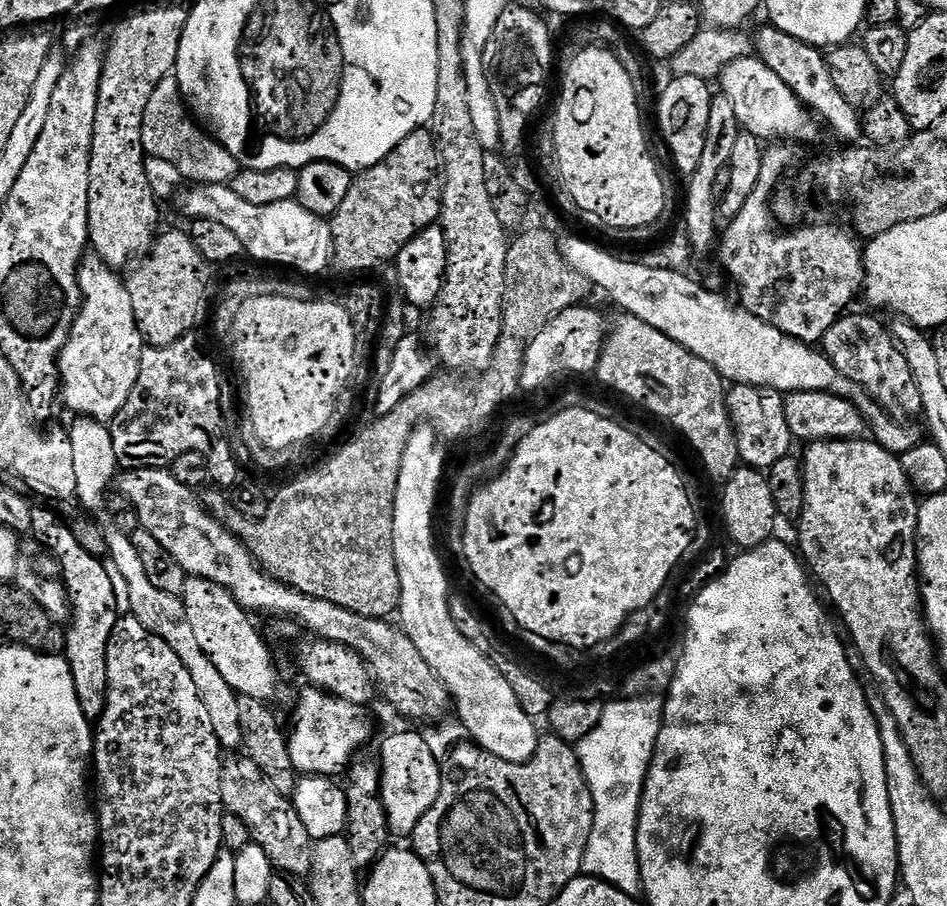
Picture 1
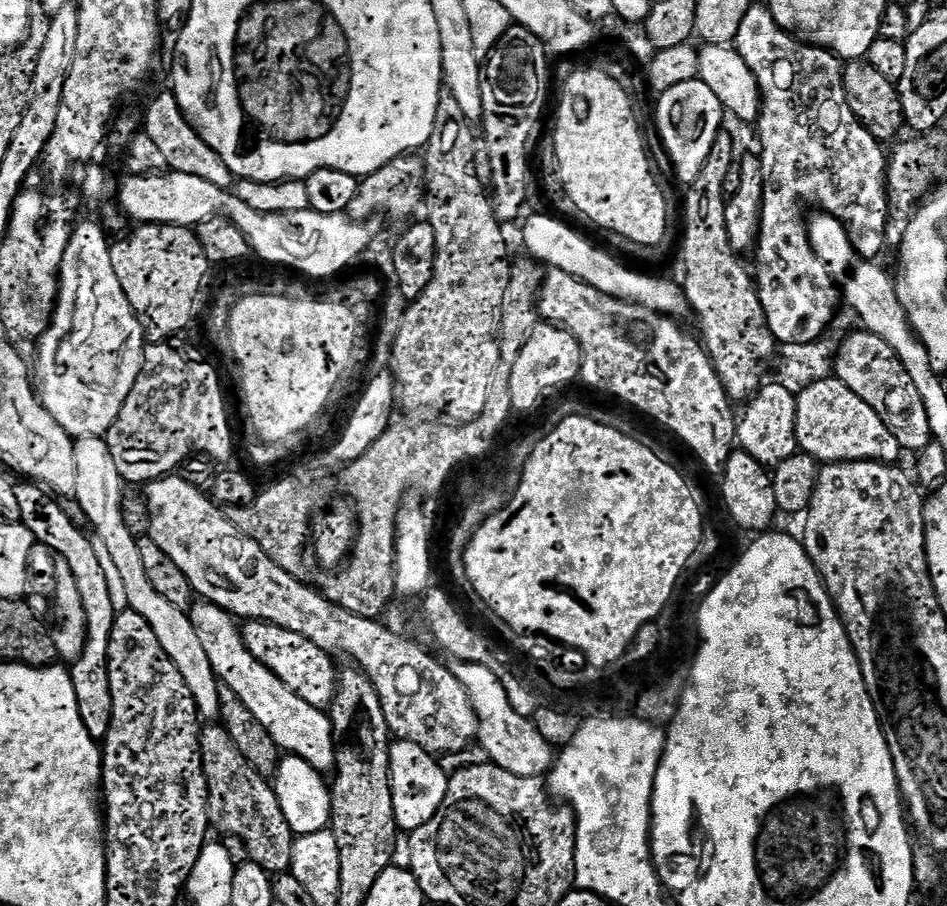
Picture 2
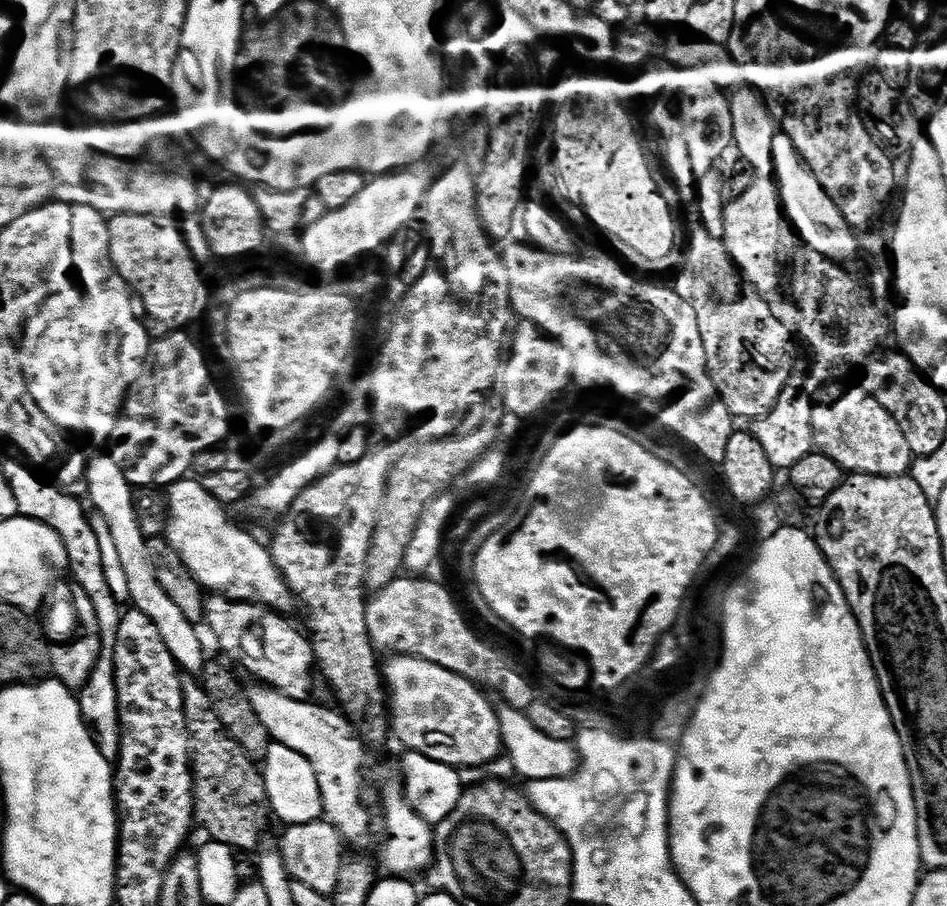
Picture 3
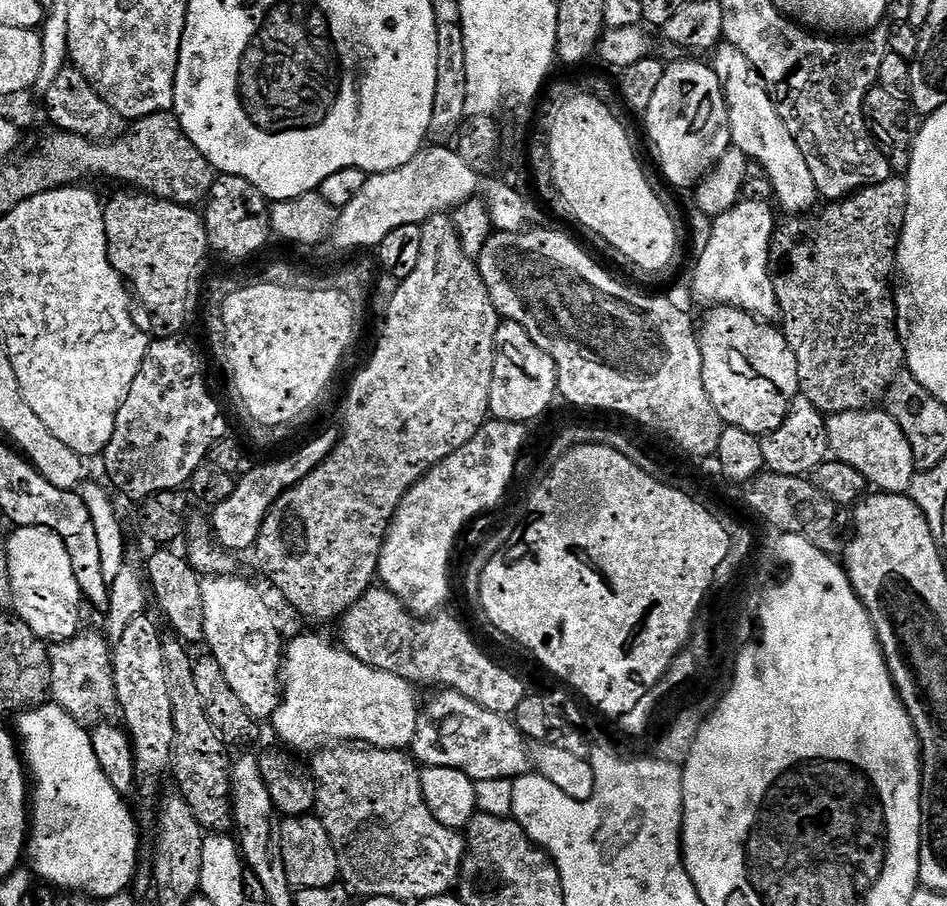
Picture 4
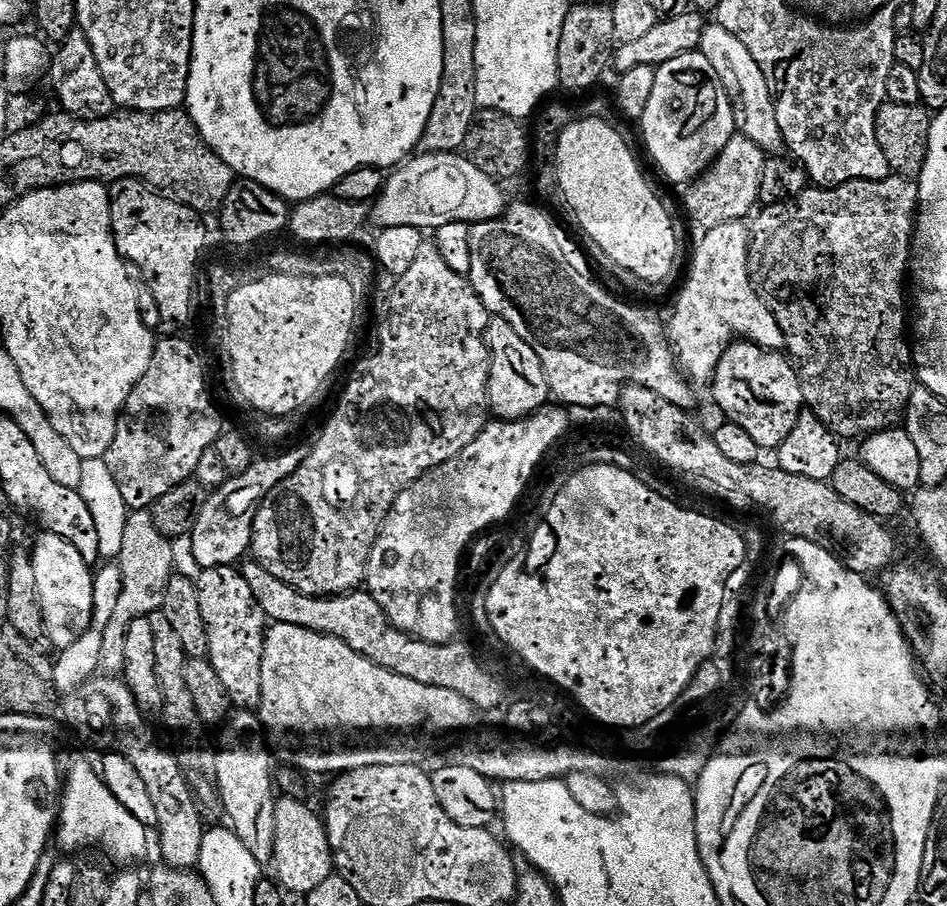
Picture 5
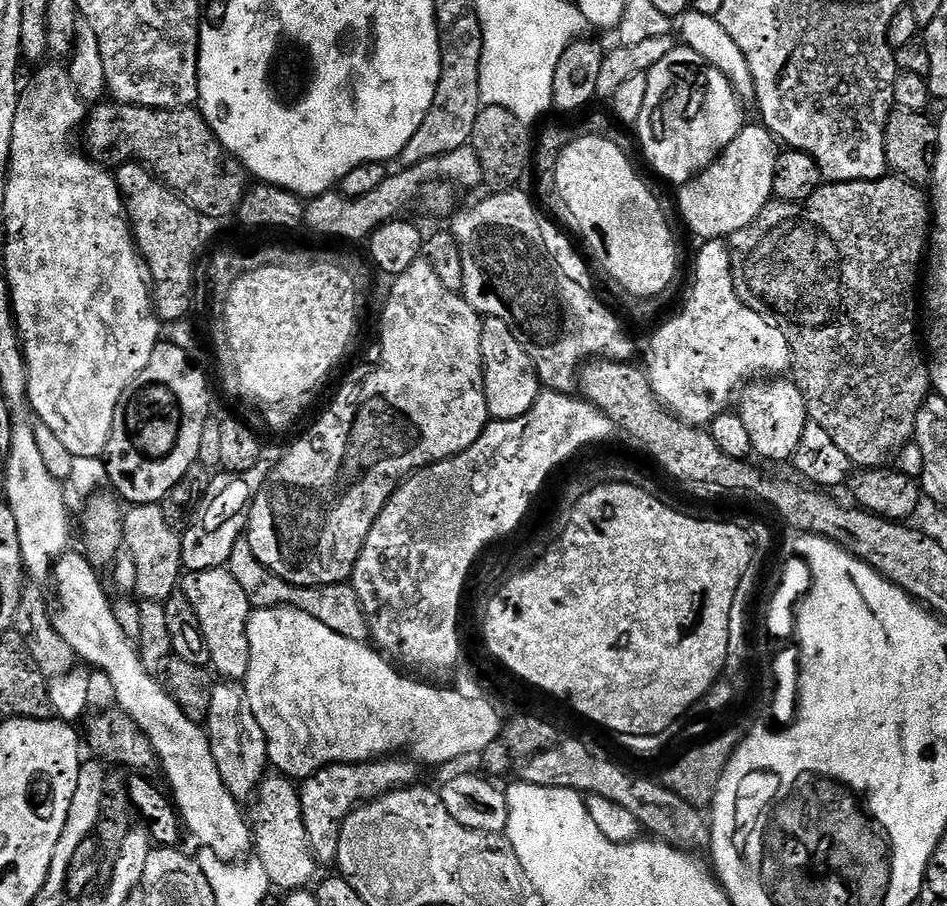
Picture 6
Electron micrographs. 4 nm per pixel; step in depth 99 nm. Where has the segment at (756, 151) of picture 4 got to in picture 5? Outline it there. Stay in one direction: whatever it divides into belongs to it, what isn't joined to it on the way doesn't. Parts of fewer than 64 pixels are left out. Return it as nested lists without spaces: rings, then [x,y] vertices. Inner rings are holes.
[[[709,23],[700,39],[699,52],[714,66],[714,74],[722,82],[726,94],[734,110],[734,122],[739,135],[750,138],[766,154],[780,154],[785,151],[786,145],[782,138],[782,130],[778,126],[778,118],[774,114],[774,98],[770,86],[766,82],[766,74],[762,74],[762,66],[754,62],[754,54],[730,34],[720,24]]]

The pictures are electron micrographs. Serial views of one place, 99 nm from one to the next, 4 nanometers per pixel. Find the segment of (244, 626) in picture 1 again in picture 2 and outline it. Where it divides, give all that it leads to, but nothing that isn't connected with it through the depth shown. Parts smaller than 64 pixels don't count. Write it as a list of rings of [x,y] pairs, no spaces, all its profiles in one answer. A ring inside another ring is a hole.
[[[209,602],[193,603],[190,609],[192,625],[198,630],[198,639],[206,650],[206,658],[210,658],[210,666],[214,666],[216,679],[223,687],[234,690],[250,714],[266,726],[266,734],[274,738],[274,742],[285,753],[300,756],[317,771],[328,774],[336,766],[336,745],[338,737],[332,727],[331,715],[325,709],[310,706],[290,686],[282,681],[250,652],[244,645],[244,634],[237,617]]]

